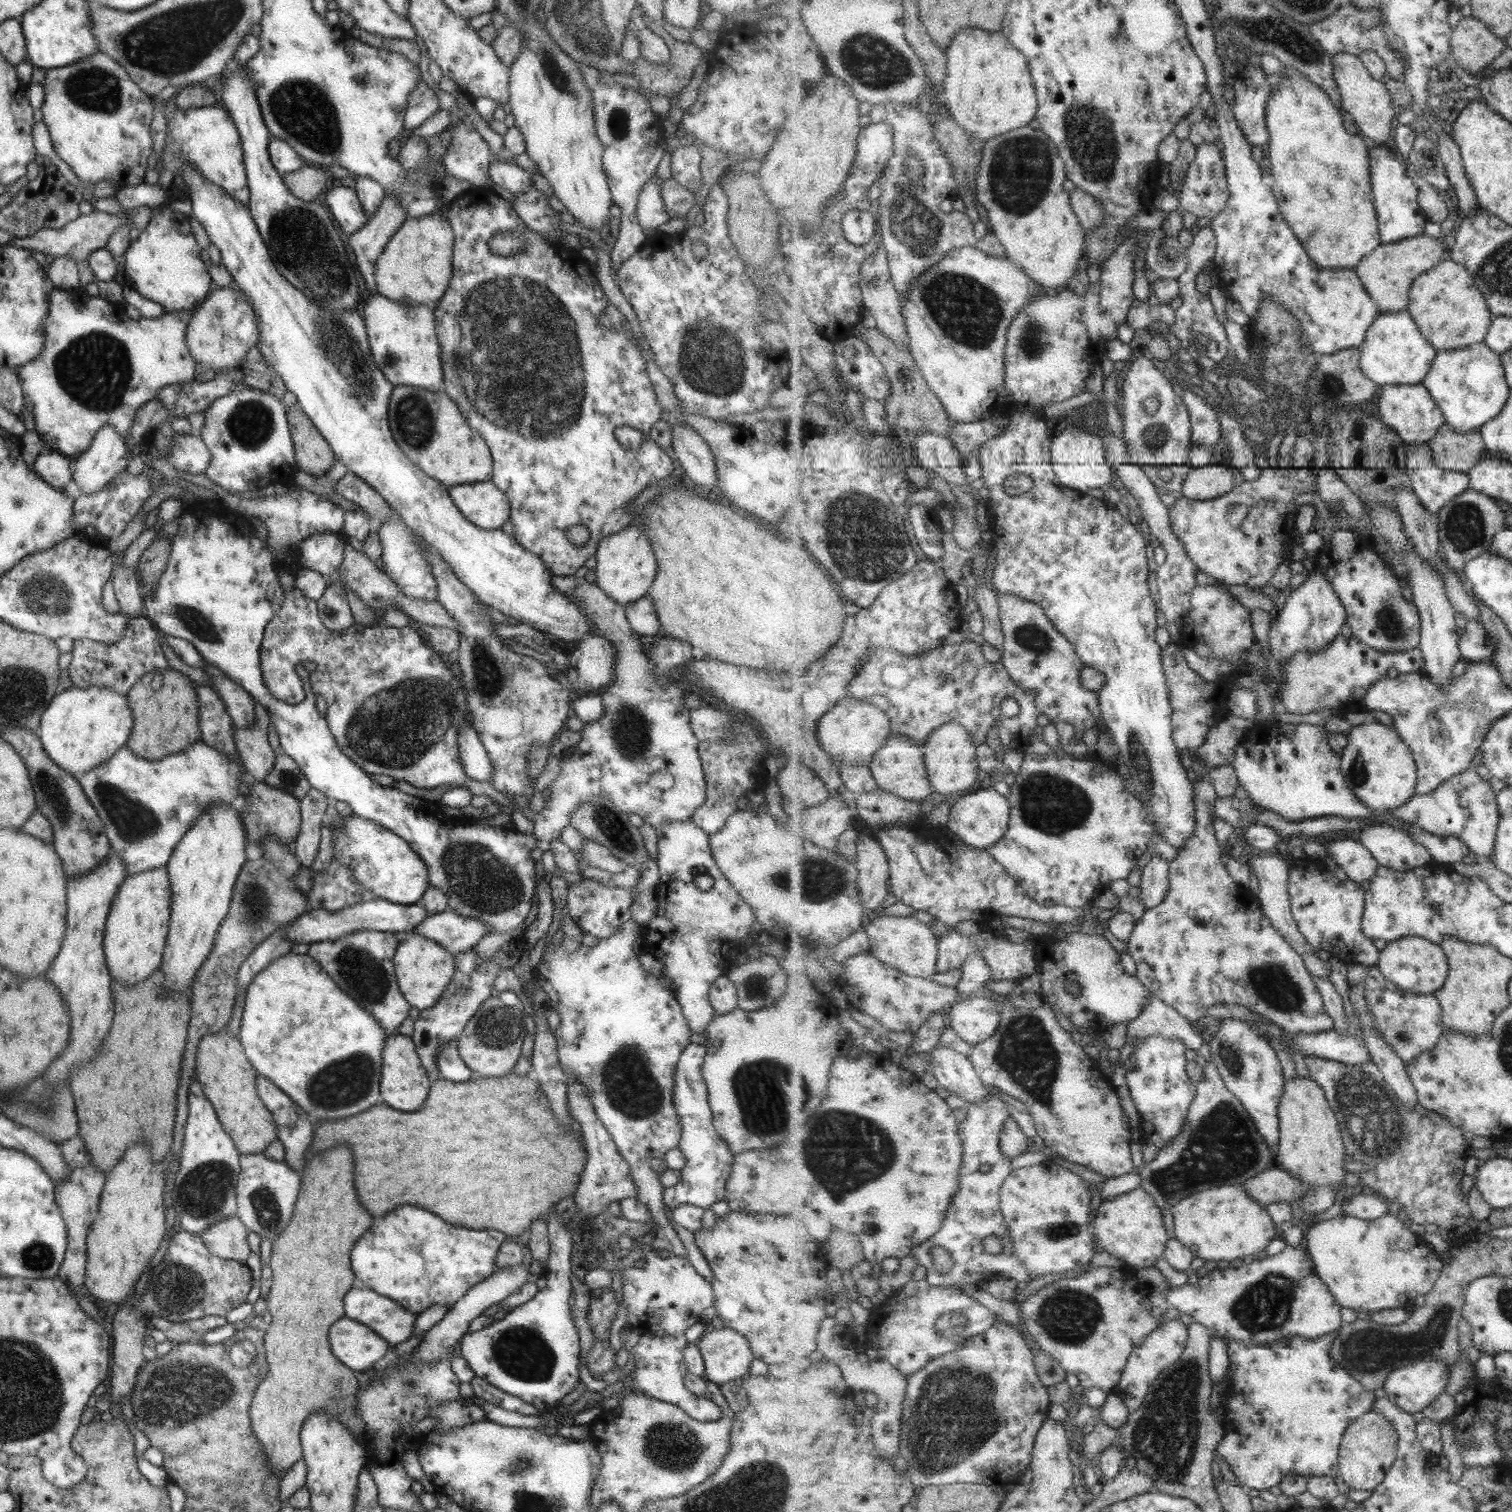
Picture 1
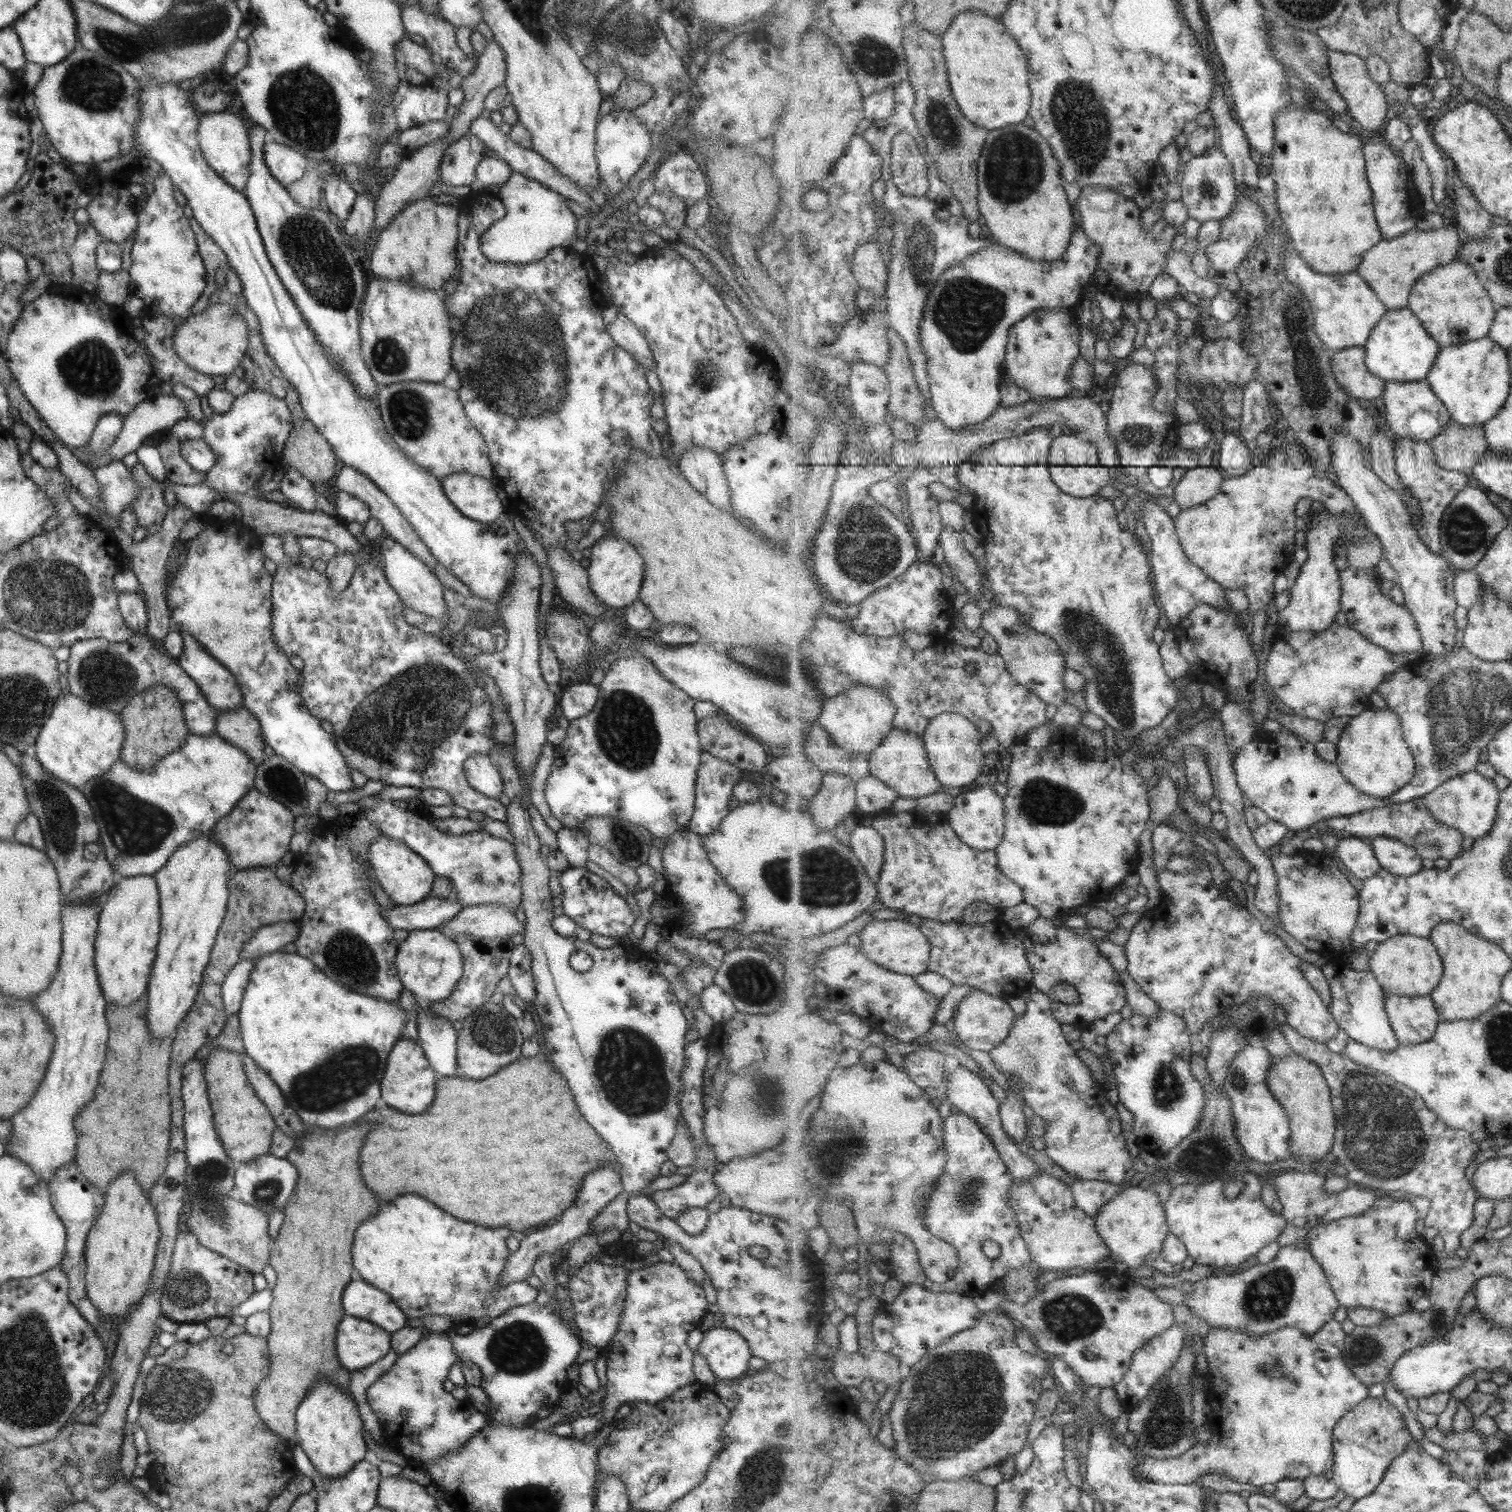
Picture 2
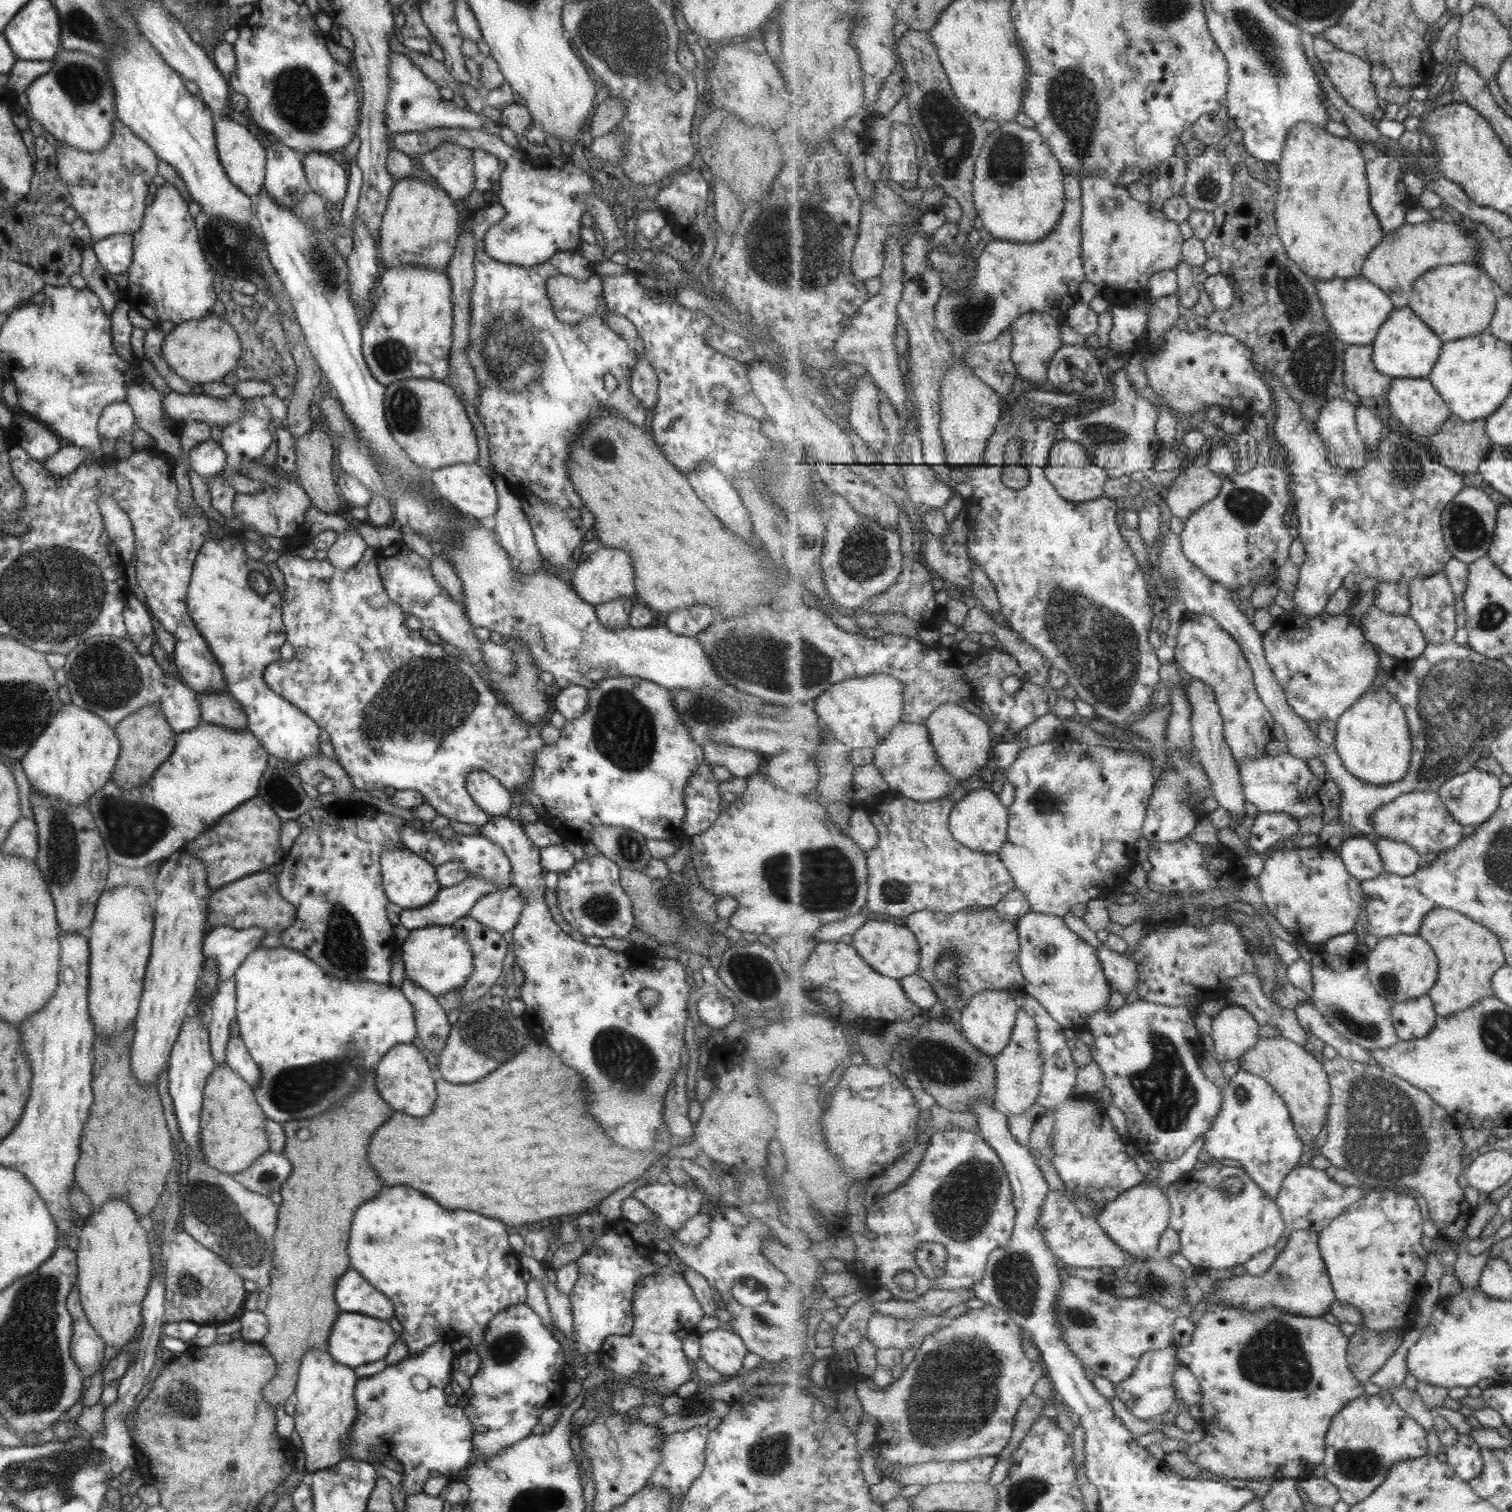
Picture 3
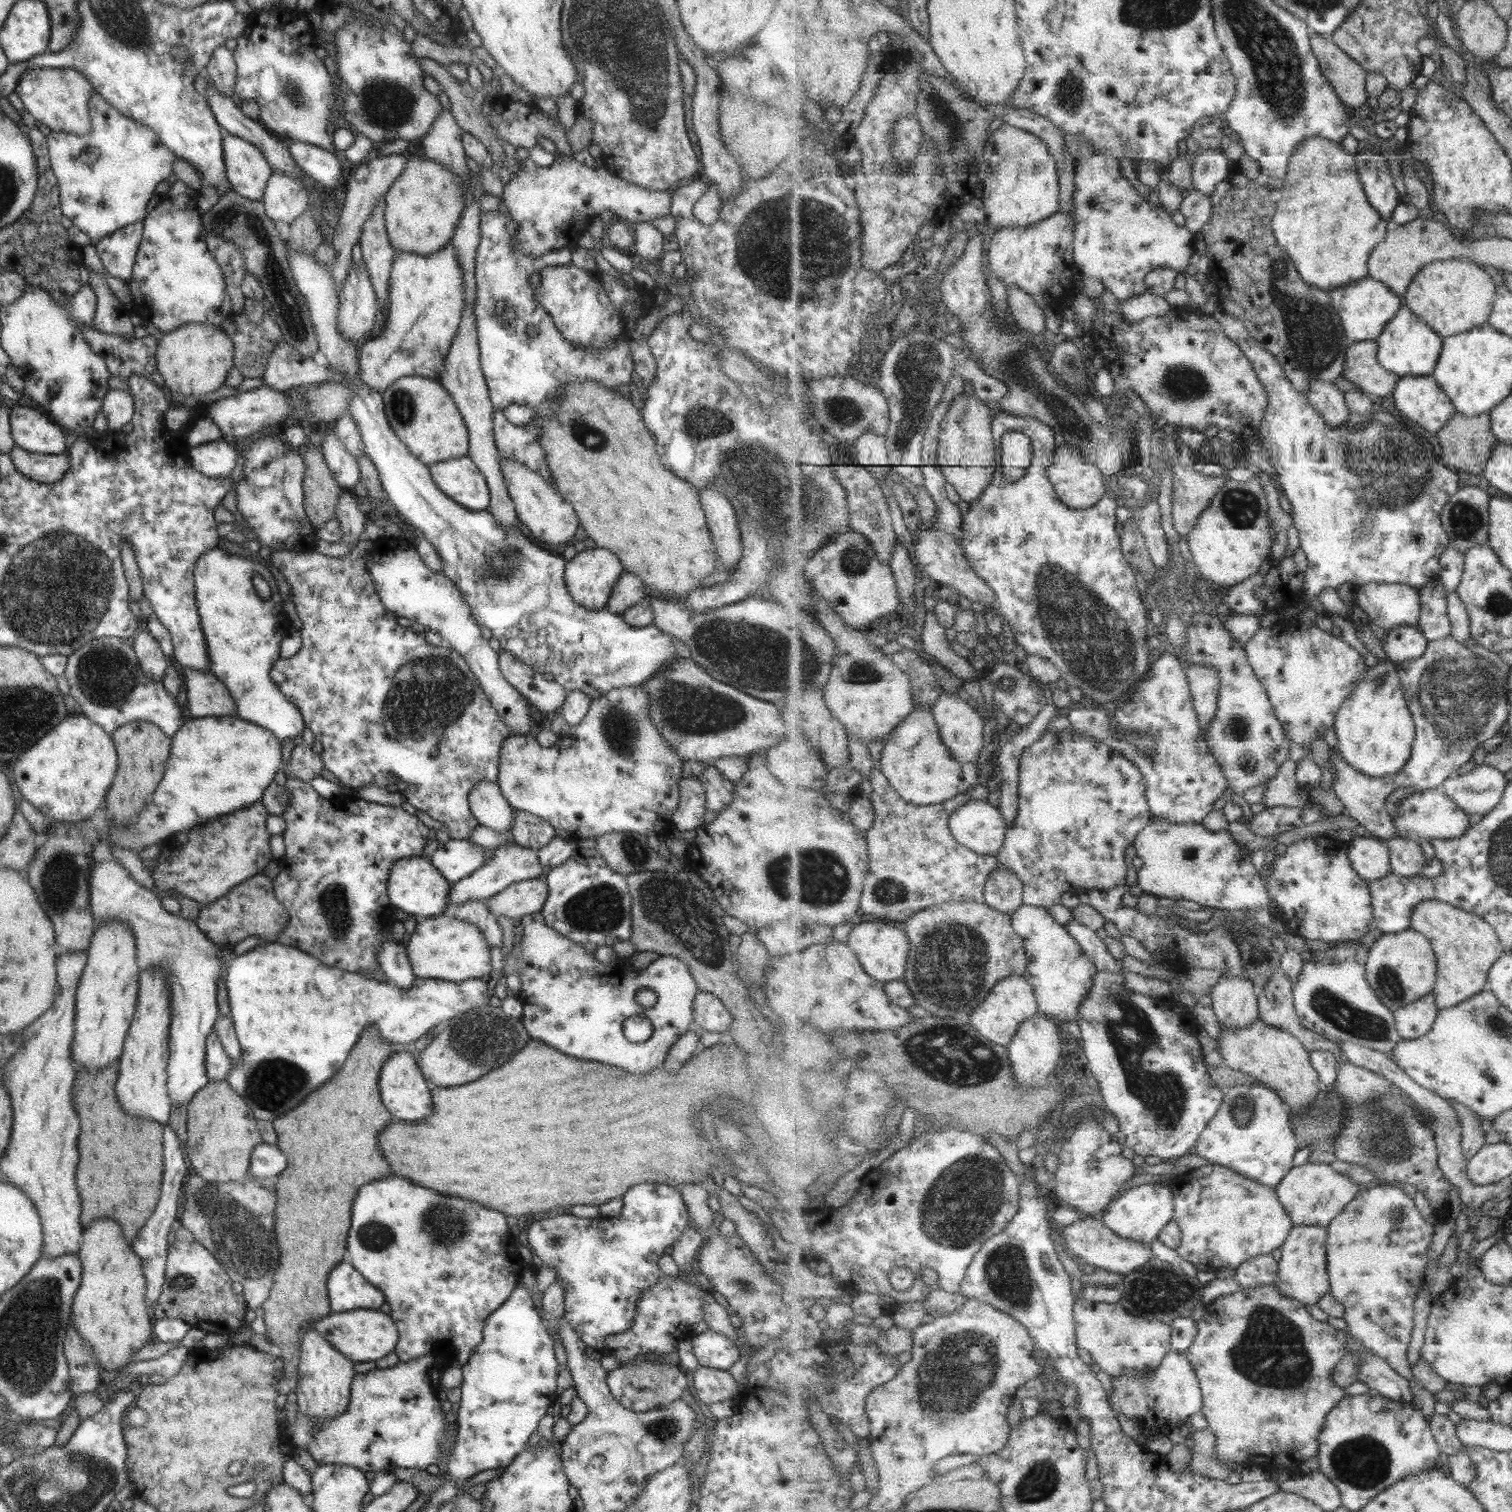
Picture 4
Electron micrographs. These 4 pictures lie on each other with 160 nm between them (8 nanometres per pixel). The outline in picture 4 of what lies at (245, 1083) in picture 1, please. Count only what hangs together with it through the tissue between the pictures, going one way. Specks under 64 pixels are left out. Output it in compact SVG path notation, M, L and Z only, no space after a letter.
M224 1079L202 1086L186 1105L184 1148L191 1172L197 1173L199 1181L208 1186L246 1178L250 1152L262 1140L256 1129L256 1118L244 1100L229 1088Z

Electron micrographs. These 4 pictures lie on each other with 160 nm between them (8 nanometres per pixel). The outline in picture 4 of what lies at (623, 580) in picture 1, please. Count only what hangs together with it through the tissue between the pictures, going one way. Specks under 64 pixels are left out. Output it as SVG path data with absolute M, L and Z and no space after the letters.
M594 546L591 550L578 552L564 563L563 580L573 601L587 610L598 611L606 605L612 586L622 570L622 564L613 552Z

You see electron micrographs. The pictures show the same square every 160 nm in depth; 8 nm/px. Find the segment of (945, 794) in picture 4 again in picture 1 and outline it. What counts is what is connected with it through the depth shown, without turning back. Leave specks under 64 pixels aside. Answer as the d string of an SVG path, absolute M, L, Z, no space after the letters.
M891 733L886 745L876 752L868 766L879 783L879 788L896 794L905 800L921 801L933 794L932 783L928 775L924 750L921 744L907 735Z

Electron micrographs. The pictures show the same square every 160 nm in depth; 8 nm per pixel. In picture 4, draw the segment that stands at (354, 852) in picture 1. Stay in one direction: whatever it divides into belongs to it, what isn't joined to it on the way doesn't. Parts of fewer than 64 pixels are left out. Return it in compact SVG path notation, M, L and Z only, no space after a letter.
M419 856L397 859L389 867L387 878L387 898L395 909L411 914L418 919L448 913L447 893L451 884L441 874L438 874L427 858Z

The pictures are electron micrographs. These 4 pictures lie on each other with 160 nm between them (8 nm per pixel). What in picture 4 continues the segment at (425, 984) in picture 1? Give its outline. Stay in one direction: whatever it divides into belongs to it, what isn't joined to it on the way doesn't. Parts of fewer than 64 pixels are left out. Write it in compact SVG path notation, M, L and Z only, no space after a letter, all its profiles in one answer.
M451 912L419 919L405 948L411 972L417 980L461 982L467 979L486 979L491 971L490 944L479 927L453 917Z

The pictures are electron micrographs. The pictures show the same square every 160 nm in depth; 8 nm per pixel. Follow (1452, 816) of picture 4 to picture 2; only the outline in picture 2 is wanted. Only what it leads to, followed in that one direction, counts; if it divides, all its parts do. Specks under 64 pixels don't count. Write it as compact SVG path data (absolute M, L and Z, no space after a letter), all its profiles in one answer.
M1416 798L1406 803L1390 804L1371 810L1364 810L1348 817L1333 817L1327 820L1329 829L1333 832L1347 832L1346 837L1375 839L1386 837L1399 839L1403 843L1415 847L1421 857L1432 861L1444 858L1451 862L1463 851L1465 836L1460 830L1439 822L1426 807L1423 799Z

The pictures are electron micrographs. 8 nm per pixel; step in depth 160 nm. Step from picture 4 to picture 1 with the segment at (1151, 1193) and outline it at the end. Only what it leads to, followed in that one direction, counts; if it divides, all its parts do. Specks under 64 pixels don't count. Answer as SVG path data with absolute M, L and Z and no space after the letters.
M1143 1187L1103 1201L1093 1219L1098 1246L1122 1260L1129 1270L1154 1266L1164 1256L1169 1240L1161 1209Z

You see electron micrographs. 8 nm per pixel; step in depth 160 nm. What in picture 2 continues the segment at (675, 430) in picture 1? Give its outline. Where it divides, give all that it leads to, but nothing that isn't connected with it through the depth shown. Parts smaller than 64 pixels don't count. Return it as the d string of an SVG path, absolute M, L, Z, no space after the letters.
M690 446L678 459L677 467L693 490L705 497L709 505L734 514L729 504L730 488L719 455L708 448Z

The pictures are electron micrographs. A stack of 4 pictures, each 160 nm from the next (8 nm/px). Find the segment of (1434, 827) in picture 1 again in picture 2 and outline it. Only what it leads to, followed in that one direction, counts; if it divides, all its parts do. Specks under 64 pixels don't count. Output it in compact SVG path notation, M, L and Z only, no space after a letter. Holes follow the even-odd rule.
M1281 728L1281 732L1281 734L1265 734L1261 736L1261 740L1251 741L1242 746L1234 758L1237 782L1244 796L1248 797L1255 807L1264 811L1269 819L1282 822L1293 834L1298 830L1306 830L1309 826L1317 824L1319 820L1348 817L1350 814L1384 807L1387 804L1386 799L1369 796L1351 784L1336 762L1323 760L1318 755L1315 744L1297 737L1287 729ZM1475 770L1449 779L1425 796L1423 800L1439 822L1452 826L1460 830L1465 837L1477 841L1479 838L1487 837L1489 831L1496 825L1500 791L1494 779L1485 778L1485 775Z

